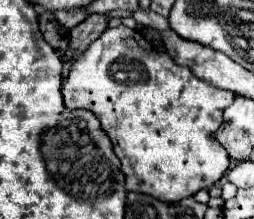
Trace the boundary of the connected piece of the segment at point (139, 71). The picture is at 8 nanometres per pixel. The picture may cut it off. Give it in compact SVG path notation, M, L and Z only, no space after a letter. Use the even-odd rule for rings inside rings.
M122 24L104 30L100 38L72 62L62 96L68 110L90 110L100 120L102 130L112 142L112 150L120 158L128 192L150 194L162 202L180 202L198 190L214 186L230 168L230 156L214 134L222 124L222 112L234 102L234 94L196 78L188 68L172 62L168 54L156 52L140 34L132 34L132 30Z

